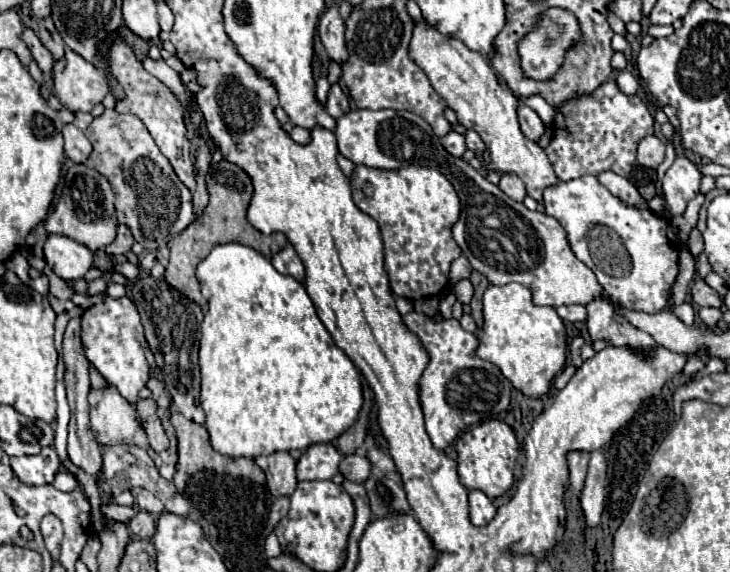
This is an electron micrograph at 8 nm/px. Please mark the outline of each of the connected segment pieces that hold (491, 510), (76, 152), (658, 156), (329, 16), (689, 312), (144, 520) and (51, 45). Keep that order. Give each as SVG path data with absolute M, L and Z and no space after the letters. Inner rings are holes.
M470 491L470 521L472 525L488 525L496 515L496 507L482 491Z
M72 123L64 125L62 135L64 135L64 141L66 141L66 145L64 145L66 157L72 159L74 163L86 163L88 155L92 153L92 145L86 139L86 135L78 127L74 127Z
M656 135L644 137L638 145L638 163L644 167L658 167L664 159L664 151L666 151L666 143L662 145L662 141Z
M330 7L326 9L326 13L320 17L320 25L318 25L318 33L320 39L328 51L328 57L332 61L336 61L338 65L348 61L348 49L346 49L346 41L344 41L344 21L338 13L338 7Z
M682 303L682 305L674 307L672 311L674 311L674 315L676 315L682 323L686 323L686 325L694 325L694 309L692 309L690 303Z
M138 511L136 517L130 521L130 527L132 527L132 533L142 537L142 539L150 539L154 537L154 531L156 531L156 521L150 513L146 511Z
M42 19L38 21L38 37L42 41L42 45L52 53L52 57L58 61L64 57L64 41L60 37L60 33L56 31L52 19Z

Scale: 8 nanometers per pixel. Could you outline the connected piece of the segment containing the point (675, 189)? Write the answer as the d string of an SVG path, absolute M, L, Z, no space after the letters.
M678 155L662 181L666 205L672 215L682 215L686 211L688 201L700 191L700 179L702 175L696 165L688 157Z

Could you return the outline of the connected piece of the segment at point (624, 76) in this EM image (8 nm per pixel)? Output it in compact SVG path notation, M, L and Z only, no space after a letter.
M623 70L626 72L620 72L616 78L616 83L627 95L636 94L640 84L638 78L631 72Z

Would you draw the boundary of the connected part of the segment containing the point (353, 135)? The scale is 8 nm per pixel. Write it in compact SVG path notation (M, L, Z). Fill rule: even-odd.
M352 109L350 113L346 113L344 117L338 119L336 141L338 141L338 151L346 159L354 161L356 165L366 165L366 167L376 167L376 169L386 169L386 171L396 171L396 169L410 167L410 165L424 165L424 167L438 169L444 177L448 177L448 181L454 185L454 189L462 201L460 219L452 229L454 241L458 243L458 247L462 249L466 259L472 263L474 271L482 273L492 285L506 285L506 283L516 281L530 289L534 305L550 305L550 307L572 305L572 303L586 305L594 297L598 297L598 293L606 293L602 289L602 285L596 281L594 273L574 255L574 251L570 249L568 237L566 237L566 229L554 217L546 215L544 211L526 209L524 203L518 203L518 201L506 197L498 189L498 185L492 185L488 179L484 179L470 163L466 163L460 157L452 157L442 147L440 137L432 131L432 127L420 115L414 115L410 111L396 111L396 109L380 109L380 111ZM490 215L496 215L500 219L502 227L484 227L482 223Z

